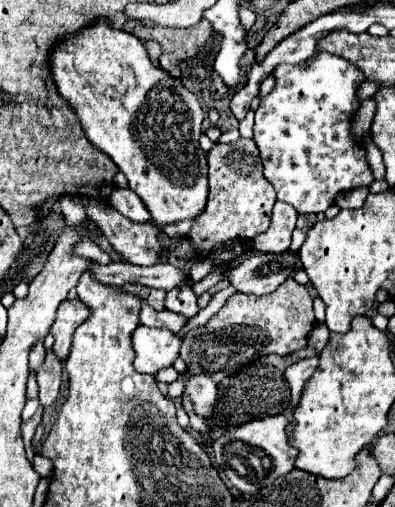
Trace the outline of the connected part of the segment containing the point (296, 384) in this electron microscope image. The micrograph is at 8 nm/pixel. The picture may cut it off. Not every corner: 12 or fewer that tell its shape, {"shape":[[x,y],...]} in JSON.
{"shape":[[318,356],[300,360],[288,368],[292,412],[304,384],[318,368]]}

